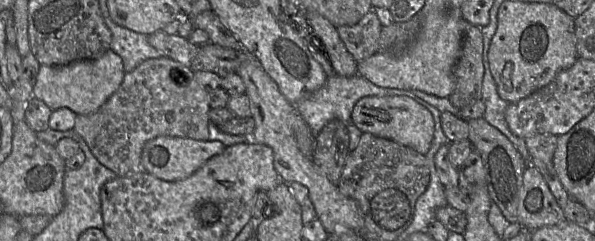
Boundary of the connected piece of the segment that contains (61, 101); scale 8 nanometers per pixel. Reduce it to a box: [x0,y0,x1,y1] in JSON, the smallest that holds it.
[33,49,124,115]

